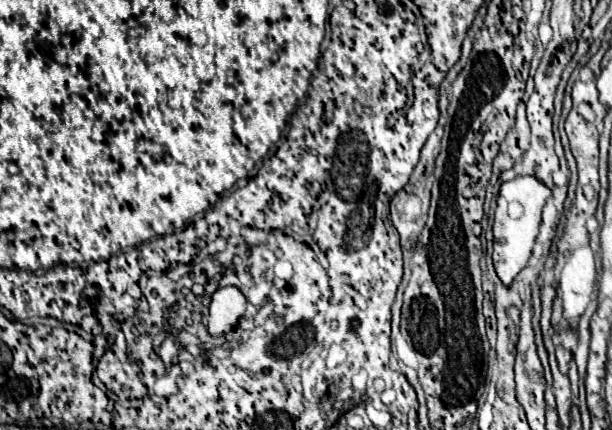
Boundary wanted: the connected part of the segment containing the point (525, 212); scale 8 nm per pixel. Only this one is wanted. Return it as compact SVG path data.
M516 177L500 187L498 207L496 207L496 215L494 215L492 259L494 259L496 273L504 285L510 285L512 279L526 267L530 253L532 253L534 239L540 229L542 207L550 195L552 195L550 189L546 185L542 185L536 177Z

